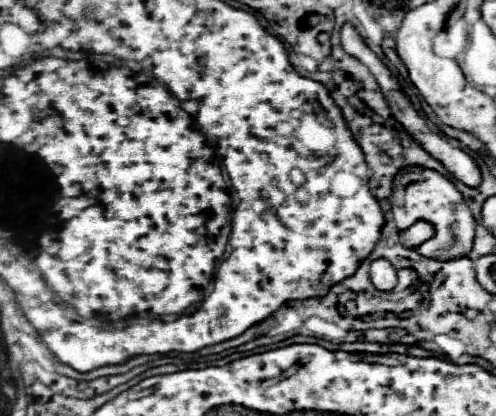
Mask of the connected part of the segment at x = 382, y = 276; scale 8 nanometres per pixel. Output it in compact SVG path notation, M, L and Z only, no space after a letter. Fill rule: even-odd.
M381 259L371 263L371 281L379 291L391 291L397 285L397 275L391 265L381 265Z

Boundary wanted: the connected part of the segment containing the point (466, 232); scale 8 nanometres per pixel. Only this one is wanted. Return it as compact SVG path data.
M407 167L399 171L399 175L395 177L391 203L393 203L393 219L399 231L409 229L409 225L413 225L417 219L427 219L429 223L435 225L435 237L417 247L417 253L421 253L423 257L449 261L467 255L469 249L473 247L475 219L469 207L465 205L463 195L455 189L455 185L447 177L439 175L437 171L421 167Z

